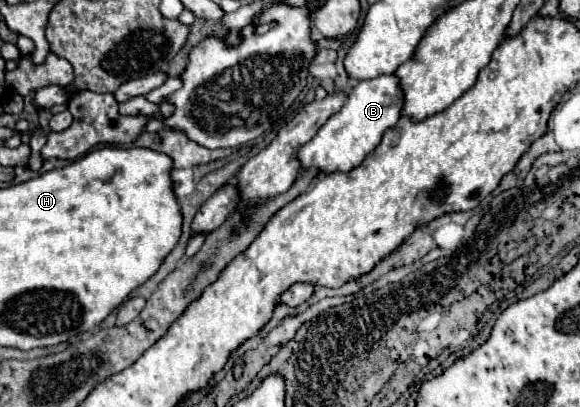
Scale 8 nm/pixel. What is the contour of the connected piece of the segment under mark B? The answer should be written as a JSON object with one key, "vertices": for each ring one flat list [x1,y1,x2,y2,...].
{"vertices":[[396,74,376,76,372,80,360,80,346,98,346,104,340,112,328,118,328,122,316,132,316,136,300,148,300,162,304,168,318,168,320,174,330,174,336,170,348,172,356,168,368,152,372,152,382,134,388,128,394,128,398,118,402,116,404,94,400,88,400,80]]}

